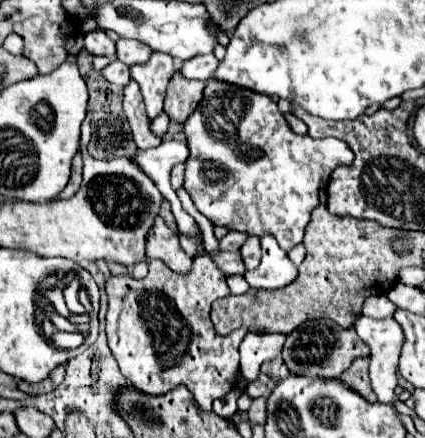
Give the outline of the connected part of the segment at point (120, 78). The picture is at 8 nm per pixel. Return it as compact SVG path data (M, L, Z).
M111 60L103 70L101 70L103 78L109 80L111 84L117 84L117 86L127 86L131 76L129 76L129 68L125 64L121 64L121 60Z

